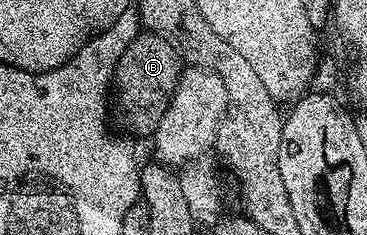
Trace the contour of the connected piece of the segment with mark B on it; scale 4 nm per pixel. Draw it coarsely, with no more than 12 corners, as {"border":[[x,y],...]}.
{"border":[[138,33],[114,76],[120,119],[155,136],[182,78],[175,45]]}

